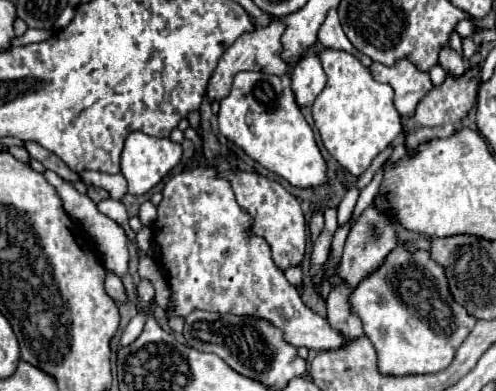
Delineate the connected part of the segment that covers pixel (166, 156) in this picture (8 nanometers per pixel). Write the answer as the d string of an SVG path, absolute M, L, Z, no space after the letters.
M133 131L125 139L125 147L121 153L121 175L129 183L131 195L143 195L153 189L177 163L181 161L181 145L173 143L171 139L157 139L145 135L143 131Z

